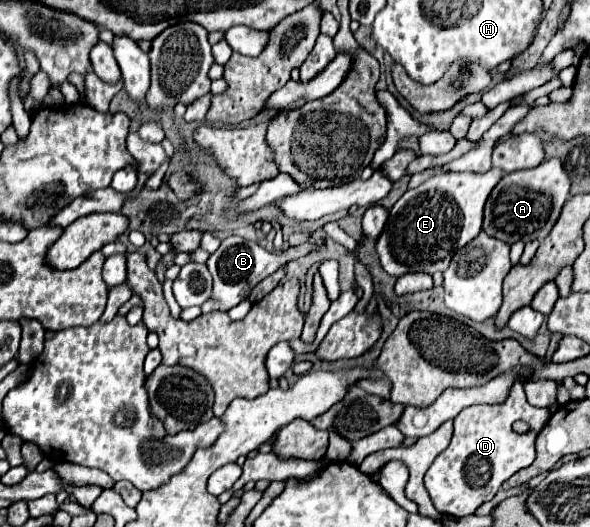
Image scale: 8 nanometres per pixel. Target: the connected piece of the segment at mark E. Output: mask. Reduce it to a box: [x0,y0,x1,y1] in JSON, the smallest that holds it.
[375,169,501,277]

